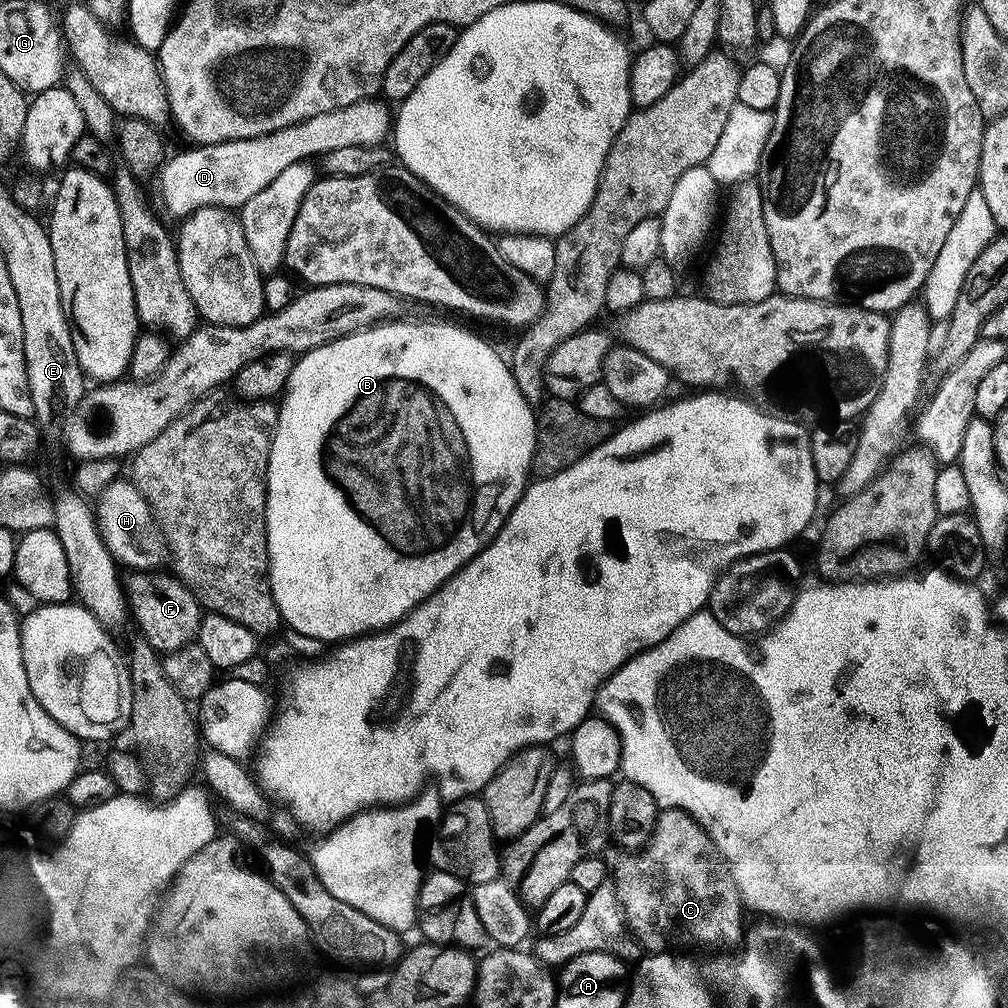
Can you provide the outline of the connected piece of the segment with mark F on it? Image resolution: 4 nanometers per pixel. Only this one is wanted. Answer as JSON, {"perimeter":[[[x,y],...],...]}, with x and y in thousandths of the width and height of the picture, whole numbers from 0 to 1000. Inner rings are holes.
{"perimeter":[[[132,566],[125,575],[125,590],[127,601],[133,619],[139,622],[138,630],[154,647],[166,649],[180,646],[182,642],[191,638],[198,629],[200,604],[194,596],[194,591],[182,575],[174,570],[162,571],[162,566],[150,567]]]}

